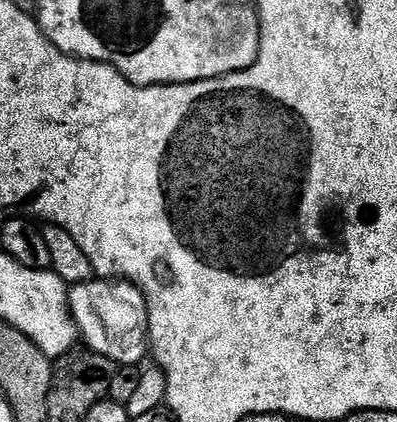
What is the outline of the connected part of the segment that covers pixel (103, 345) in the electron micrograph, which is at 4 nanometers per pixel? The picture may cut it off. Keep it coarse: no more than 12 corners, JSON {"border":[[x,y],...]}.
{"border":[[96,277],[68,307],[90,350],[116,366],[148,354],[143,293]]}

